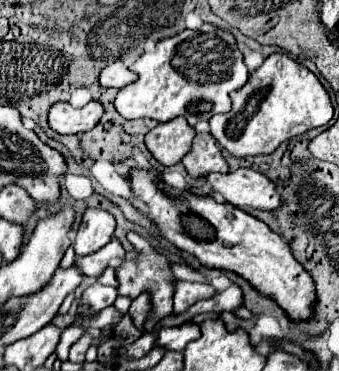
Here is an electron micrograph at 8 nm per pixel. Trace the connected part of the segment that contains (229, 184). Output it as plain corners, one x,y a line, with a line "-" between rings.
239,168
227,174
209,172
205,180
211,184
215,192
219,192
225,200
237,204
239,208
251,206
271,212
281,204
275,184
271,180
265,180
261,172
255,172
251,168

